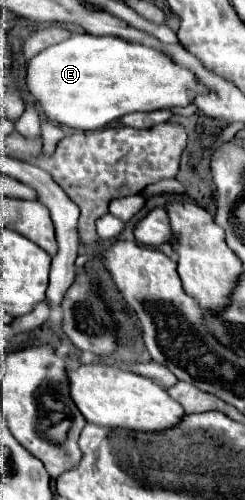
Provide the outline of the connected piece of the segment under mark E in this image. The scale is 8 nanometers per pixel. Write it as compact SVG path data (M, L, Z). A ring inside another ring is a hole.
M75 34L59 44L53 44L29 60L27 68L27 86L47 120L77 128L77 130L99 130L113 120L119 120L131 112L153 112L169 108L185 108L193 102L197 94L205 94L207 88L199 78L179 66L169 54L145 46L141 42L129 42L117 36L93 36L93 34Z

